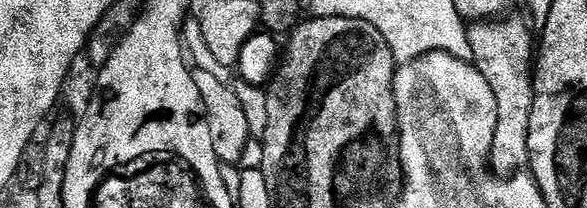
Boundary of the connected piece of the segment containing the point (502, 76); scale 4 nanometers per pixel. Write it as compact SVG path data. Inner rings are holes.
M511 16L504 24L499 22L475 22L467 29L471 60L479 73L493 86L493 98L497 98L497 130L493 134L493 146L489 168L496 177L506 178L522 173L531 152L531 111L535 105L533 83L533 48L531 52L531 28L519 16Z

